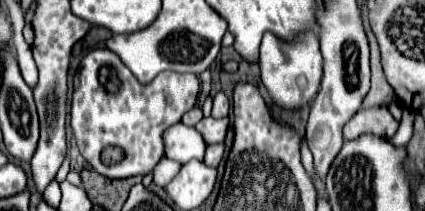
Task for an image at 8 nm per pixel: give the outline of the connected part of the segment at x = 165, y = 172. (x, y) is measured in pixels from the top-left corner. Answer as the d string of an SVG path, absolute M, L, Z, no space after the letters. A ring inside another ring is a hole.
M163 158L163 160L155 166L155 178L153 178L153 182L159 184L159 186L165 186L171 176L179 174L179 170L181 170L181 164L175 164L175 162L171 162L169 158Z

